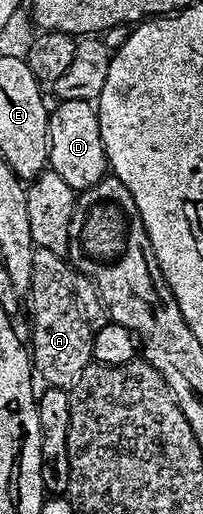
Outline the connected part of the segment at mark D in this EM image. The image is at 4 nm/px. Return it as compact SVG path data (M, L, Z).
M66 100L60 102L57 107L57 110L54 110L48 120L48 160L50 169L58 172L58 176L62 176L62 180L66 180L66 184L70 184L72 190L77 192L89 190L94 184L101 182L110 170L108 157L102 144L100 116L97 107L86 100Z

